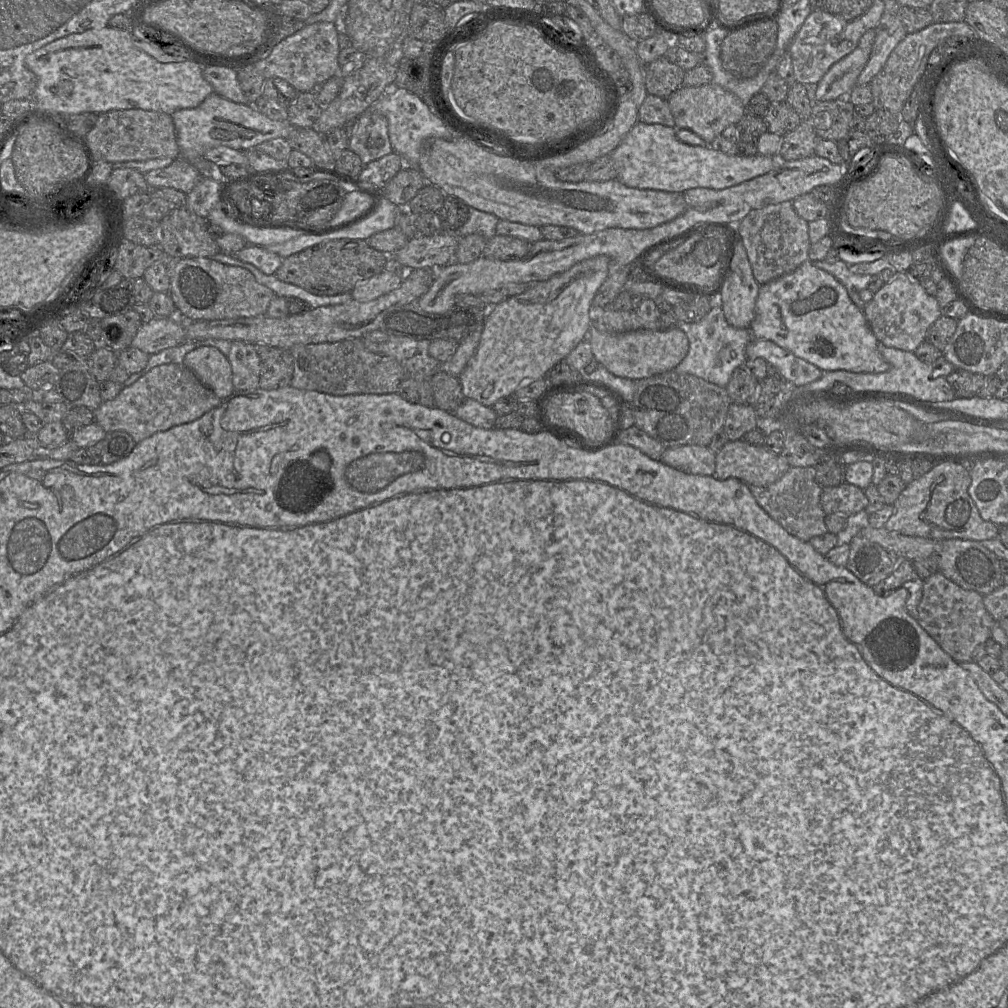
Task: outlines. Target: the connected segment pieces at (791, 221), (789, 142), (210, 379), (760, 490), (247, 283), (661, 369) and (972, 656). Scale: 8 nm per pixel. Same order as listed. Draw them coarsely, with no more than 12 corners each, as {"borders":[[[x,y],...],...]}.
{"borders":[[[792,201],[737,228],[759,285],[808,260],[808,222]],[[809,121],[782,137],[779,156],[786,161],[815,155],[821,139]],[[217,348],[188,352],[184,365],[221,400],[235,392]],[[814,467],[749,486],[758,505],[807,541],[828,532]],[[167,260],[184,322],[265,315],[275,296],[250,271]],[[592,327],[595,360],[639,380],[672,371],[689,340],[678,327],[621,334]],[[940,571],[917,621],[958,663],[984,657],[998,624],[981,594]]]}

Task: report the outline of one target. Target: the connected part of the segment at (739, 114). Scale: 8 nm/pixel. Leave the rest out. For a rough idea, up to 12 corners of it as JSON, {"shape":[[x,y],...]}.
{"shape":[[709,83],[668,100],[676,129],[711,143],[745,115],[740,99]]}

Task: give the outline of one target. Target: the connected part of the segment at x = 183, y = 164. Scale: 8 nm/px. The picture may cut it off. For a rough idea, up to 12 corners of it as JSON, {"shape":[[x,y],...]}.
{"shape":[[178,157],[144,174],[151,189],[175,188],[188,194],[199,170]]}

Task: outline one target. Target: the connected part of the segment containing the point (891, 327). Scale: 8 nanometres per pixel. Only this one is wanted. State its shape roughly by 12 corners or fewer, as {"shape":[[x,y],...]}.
{"shape":[[909,271],[866,304],[877,340],[914,352],[942,315]]}

